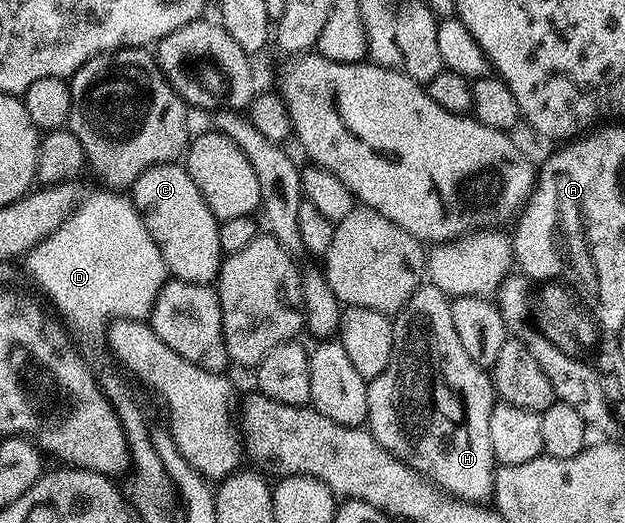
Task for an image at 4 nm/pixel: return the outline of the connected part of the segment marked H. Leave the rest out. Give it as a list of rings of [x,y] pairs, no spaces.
[[[428,282],[411,294],[411,298],[392,317],[393,356],[389,368],[377,379],[368,381],[367,406],[369,433],[392,456],[397,456],[420,476],[459,500],[485,502],[493,494],[495,461],[491,450],[491,410],[495,393],[490,373],[475,366],[455,334],[449,300],[445,293]]]

